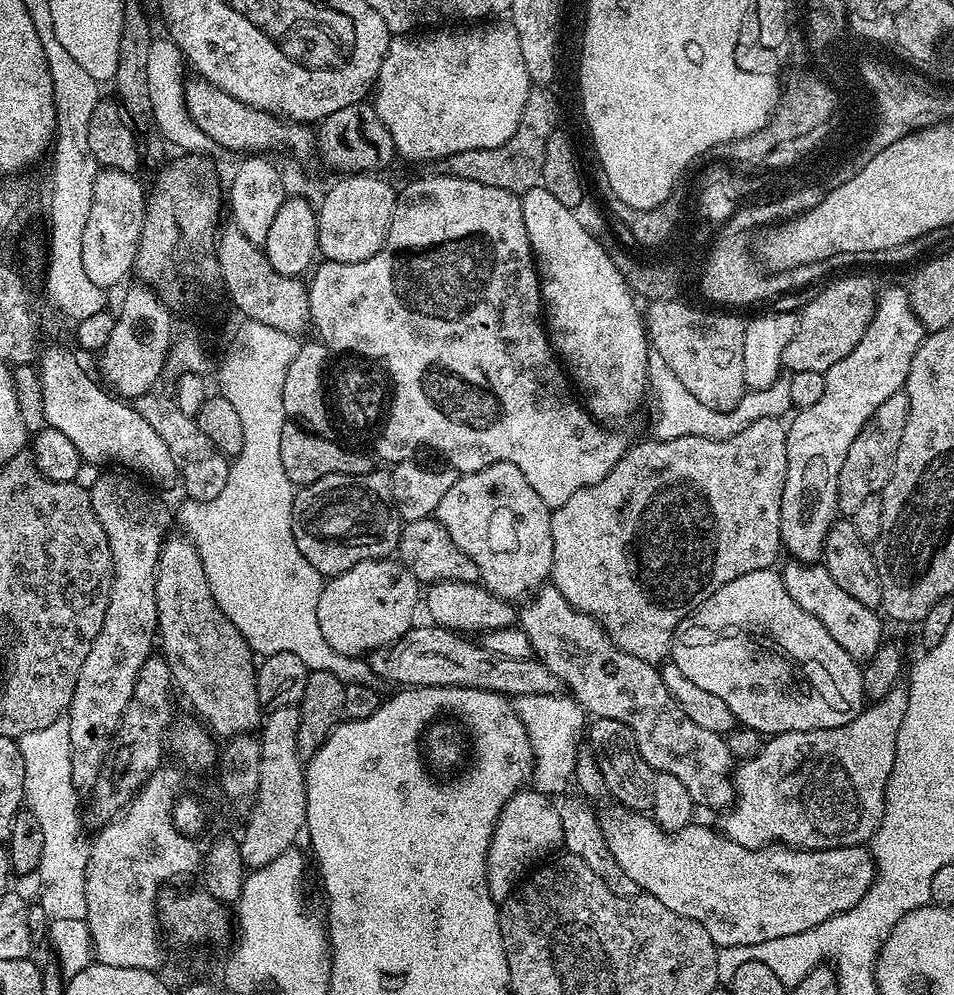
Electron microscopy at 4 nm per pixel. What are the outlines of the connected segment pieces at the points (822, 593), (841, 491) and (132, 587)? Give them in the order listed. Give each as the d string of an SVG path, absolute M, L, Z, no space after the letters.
M788 562L788 565L782 568L782 575L786 594L790 594L790 598L794 598L794 602L798 602L802 610L806 610L806 614L814 614L814 618L818 618L818 622L826 626L830 638L834 638L834 642L838 642L838 646L842 646L842 650L846 650L850 658L858 662L867 662L874 658L874 654L886 640L877 609L862 606L858 598L850 598L850 594L846 594L846 590L842 590L842 586L838 586L838 582L830 578L823 563Z
M901 390L890 394L890 398L886 398L878 410L874 410L858 438L854 438L854 446L850 446L850 454L846 454L846 462L842 462L842 470L838 474L838 506L845 517L851 518L854 510L858 510L866 498L880 495L886 482L890 482L890 474L894 474L894 462L898 458L898 446L902 446L902 434L906 431L906 418L910 418L910 398Z
M120 470L101 472L104 473L93 484L90 484L90 491L94 514L98 514L98 522L102 522L102 530L106 530L106 542L110 542L112 593L110 602L106 606L106 618L102 622L102 630L98 630L98 634L90 646L90 654L86 654L86 662L82 662L78 682L74 686L74 698L66 713L70 722L73 786L77 790L83 790L83 788L91 790L94 782L98 782L98 774L104 765L105 756L108 755L116 727L120 725L120 719L126 710L126 702L130 702L130 694L134 694L134 682L138 678L138 670L142 670L148 657L153 655L154 645L158 640L156 571L158 570L160 551L164 541L170 535L168 508L159 500L161 497L151 487L145 486L139 479Z

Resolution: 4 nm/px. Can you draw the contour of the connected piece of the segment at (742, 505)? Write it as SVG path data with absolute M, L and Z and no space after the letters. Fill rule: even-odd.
M771 416L770 418L758 418L758 422L750 422L750 426L746 426L742 430L738 430L738 434L727 436L724 440L715 440L714 438L706 438L705 436L687 436L686 438L670 438L669 440L658 440L649 438L641 444L636 444L627 449L624 457L614 466L614 470L610 470L610 474L606 474L606 478L602 478L602 482L594 482L594 486L582 486L582 490L574 490L574 494L570 494L570 498L566 498L566 502L562 502L562 506L552 509L552 537L554 538L554 558L552 559L552 575L550 583L557 588L562 594L562 598L566 598L566 602L570 602L570 606L574 606L582 614L593 616L601 626L604 627L604 633L609 636L617 648L621 648L626 654L634 654L634 658L642 658L647 664L659 665L661 662L669 659L672 650L672 635L676 632L676 627L692 615L698 606L702 606L702 602L706 602L706 598L710 598L710 594L714 594L714 590L722 590L722 586L726 586L726 582L734 582L734 578L742 578L742 574L750 574L753 570L766 570L773 567L777 562L776 559L782 556L782 545L780 542L780 511L782 510L782 490L786 486L786 438L788 437L785 425Z

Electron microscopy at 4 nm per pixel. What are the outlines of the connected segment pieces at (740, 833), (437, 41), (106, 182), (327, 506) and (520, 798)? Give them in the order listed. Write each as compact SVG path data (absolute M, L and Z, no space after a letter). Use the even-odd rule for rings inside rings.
M898 686L886 694L886 698L869 703L863 712L854 718L854 722L846 722L846 726L834 726L822 730L810 730L809 732L783 732L777 736L765 739L757 756L744 760L734 768L734 803L723 813L724 835L738 842L738 846L763 849L774 843L787 844L789 848L813 848L814 850L826 850L827 848L845 848L855 844L864 846L871 841L872 835L878 830L884 813L884 791L888 785L888 779L894 766L894 754L898 742L898 730L902 726L902 718L906 718L906 702L908 701L908 689Z
M484 22L479 26L457 28L460 28L457 32L424 30L419 34L396 34L389 39L386 58L382 62L380 76L374 85L374 97L376 96L374 107L378 118L390 130L390 138L394 142L397 153L401 157L404 155L408 160L436 160L436 162L440 162L445 156L458 154L462 150L502 146L502 142L506 142L506 138L510 138L510 134L514 134L514 130L518 130L518 122L522 118L522 110L526 106L530 87L530 81L526 74L526 62L522 62L522 46L518 42L518 30L510 22Z
M100 168L94 178L93 198L90 202L90 214L86 218L86 226L82 230L82 266L94 286L111 290L115 284L124 280L127 272L133 271L136 263L136 243L140 241L142 222L144 221L144 205L146 188L136 181L131 172L119 172L113 168Z
M387 471L366 474L326 474L318 482L303 485L292 497L292 533L302 558L314 566L321 576L331 578L358 566L363 560L387 560L400 547L402 521L396 512Z
M525 786L514 793L504 803L504 809L494 826L494 834L488 847L486 882L493 900L497 902L507 900L521 881L537 865L547 861L557 851L555 848L559 849L563 842L559 807L549 797L537 792L531 786Z

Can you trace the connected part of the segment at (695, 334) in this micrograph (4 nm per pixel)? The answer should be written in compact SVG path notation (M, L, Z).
M675 299L670 302L651 302L647 305L648 312L646 308L646 331L650 341L650 348L662 354L665 359L665 364L667 364L670 370L678 376L680 383L685 386L686 390L688 390L690 394L694 394L698 402L702 402L705 406L710 406L710 410L718 410L719 412L729 412L730 410L734 410L734 406L739 404L741 398L746 393L744 379L742 378L742 338L744 337L745 321L743 319L739 320L739 318L736 317L739 315L736 314L728 314L732 316L723 316L723 314L720 313L723 311L720 310L712 310L716 312L703 312L700 308L691 308L688 304L680 303L681 301L679 299Z

